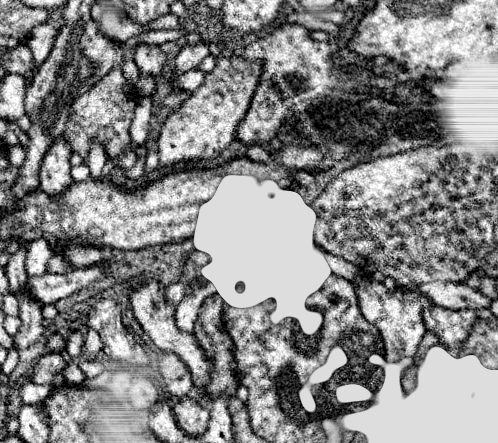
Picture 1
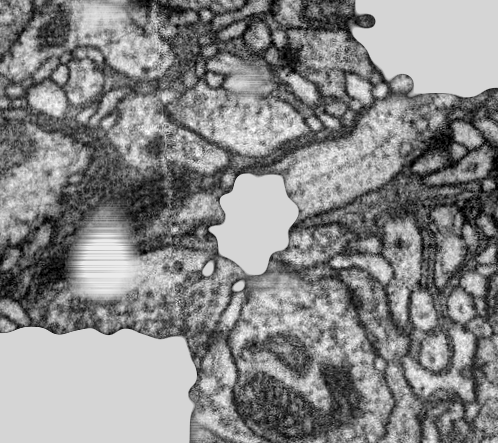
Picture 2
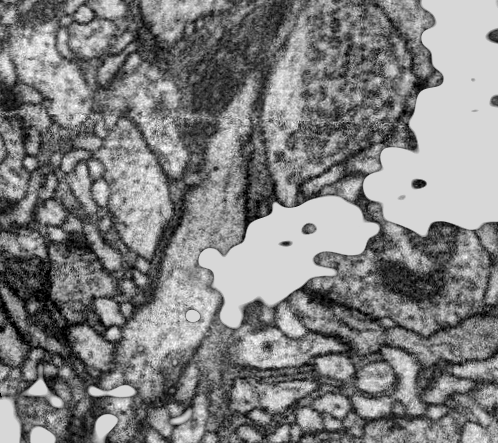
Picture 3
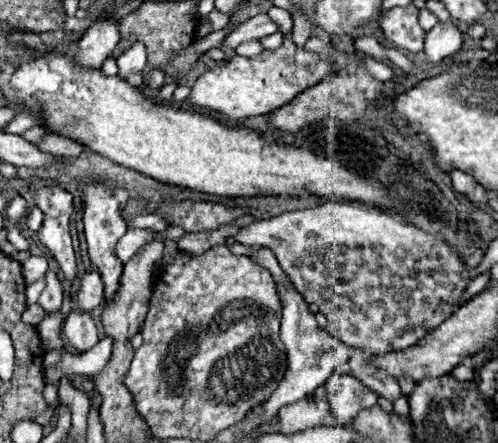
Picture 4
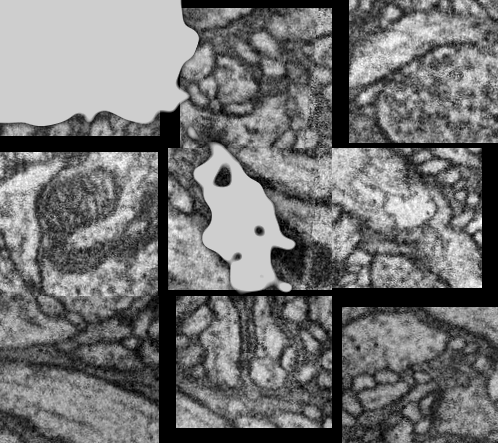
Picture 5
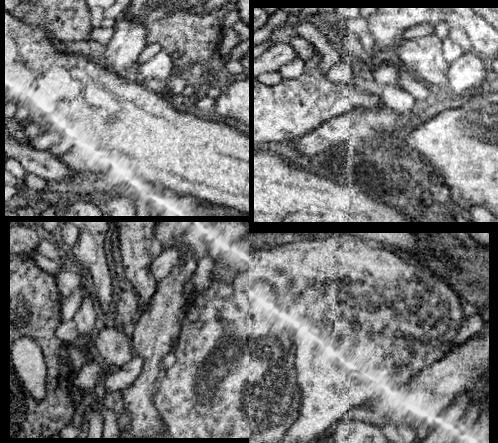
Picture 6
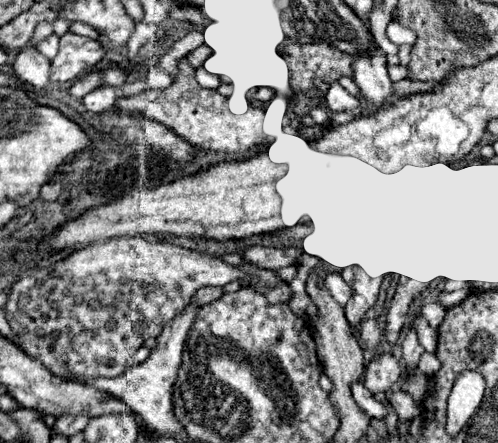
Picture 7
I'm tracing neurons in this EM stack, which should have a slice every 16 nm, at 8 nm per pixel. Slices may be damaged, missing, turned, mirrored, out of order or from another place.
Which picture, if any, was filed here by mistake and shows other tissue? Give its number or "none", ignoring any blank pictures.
none

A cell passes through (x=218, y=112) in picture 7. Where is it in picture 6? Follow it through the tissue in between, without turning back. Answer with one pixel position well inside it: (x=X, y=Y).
(x=266, y=113)

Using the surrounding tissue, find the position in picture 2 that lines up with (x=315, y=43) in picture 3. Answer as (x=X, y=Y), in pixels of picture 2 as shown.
(x=98, y=304)

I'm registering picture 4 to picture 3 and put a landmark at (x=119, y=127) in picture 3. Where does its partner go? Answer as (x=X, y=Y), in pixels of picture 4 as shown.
(x=316, y=63)

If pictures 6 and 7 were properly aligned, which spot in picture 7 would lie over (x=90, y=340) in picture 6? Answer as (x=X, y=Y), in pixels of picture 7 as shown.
(x=405, y=369)

